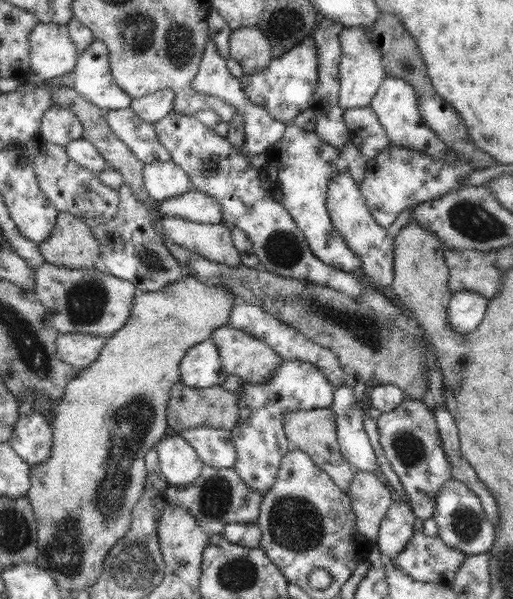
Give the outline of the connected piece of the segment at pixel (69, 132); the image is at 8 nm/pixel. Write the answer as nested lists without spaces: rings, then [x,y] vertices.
[[[53,106],[44,114],[40,135],[50,143],[67,146],[83,137],[83,122],[71,108]]]

